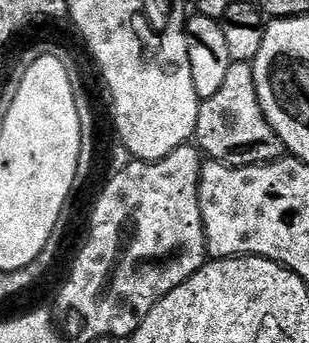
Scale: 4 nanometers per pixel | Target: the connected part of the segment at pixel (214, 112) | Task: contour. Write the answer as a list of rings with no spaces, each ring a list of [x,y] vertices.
[[[231,64],[230,73],[224,79],[224,87],[199,104],[196,145],[210,161],[218,161],[235,169],[249,165],[269,165],[283,156],[283,143],[268,123],[258,102],[254,71],[249,64]]]

